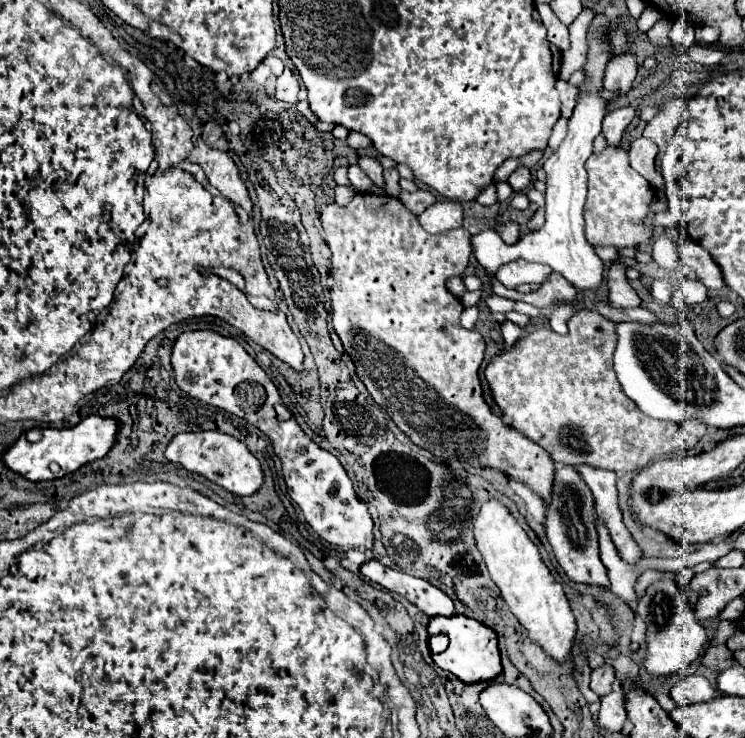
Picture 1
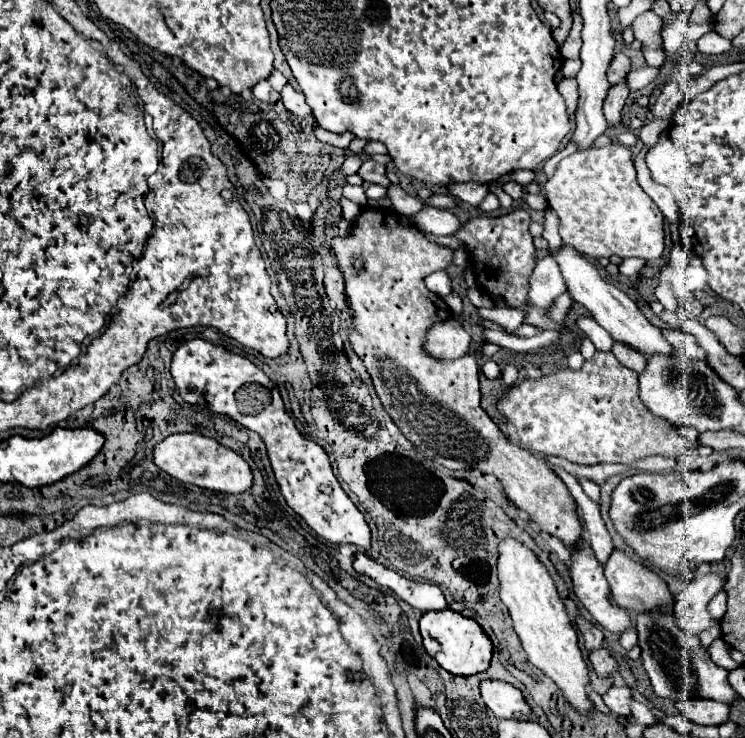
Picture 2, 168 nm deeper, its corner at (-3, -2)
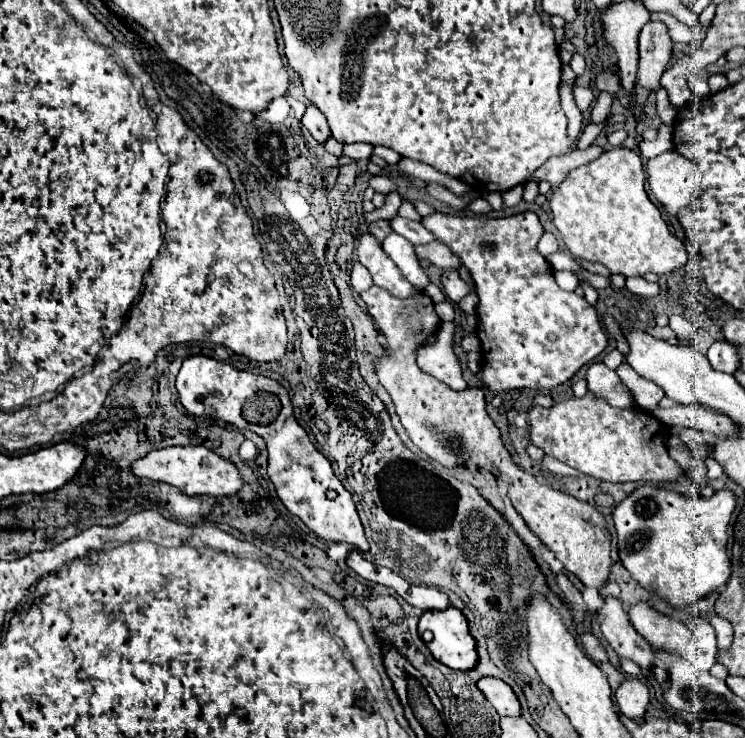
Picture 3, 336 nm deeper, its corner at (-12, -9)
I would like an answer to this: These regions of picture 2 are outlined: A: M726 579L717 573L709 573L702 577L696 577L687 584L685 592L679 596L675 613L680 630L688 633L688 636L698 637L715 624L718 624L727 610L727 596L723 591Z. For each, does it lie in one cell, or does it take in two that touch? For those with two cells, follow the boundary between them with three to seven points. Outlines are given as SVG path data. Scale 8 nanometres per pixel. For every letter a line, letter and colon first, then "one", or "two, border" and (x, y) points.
A: two, border (722, 590), (707, 604), (707, 610), (718, 622)

